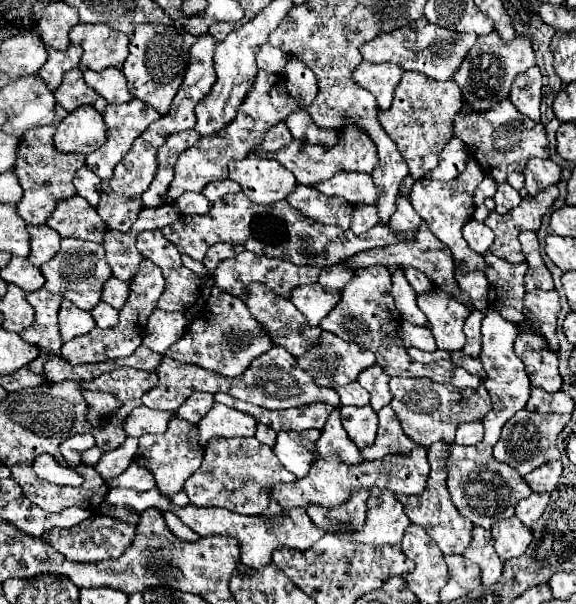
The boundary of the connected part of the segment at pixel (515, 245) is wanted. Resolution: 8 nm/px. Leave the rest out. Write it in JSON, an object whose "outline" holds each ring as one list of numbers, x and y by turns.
{"outline":[[550,185,544,191,540,191,536,197,534,195,524,197,522,203,506,215,490,213,484,221,496,235,490,253,506,259,508,263,522,263,524,255,520,249,518,235,522,231,538,231,542,223,542,215,552,211,550,207,556,197,558,197,558,187]]}

